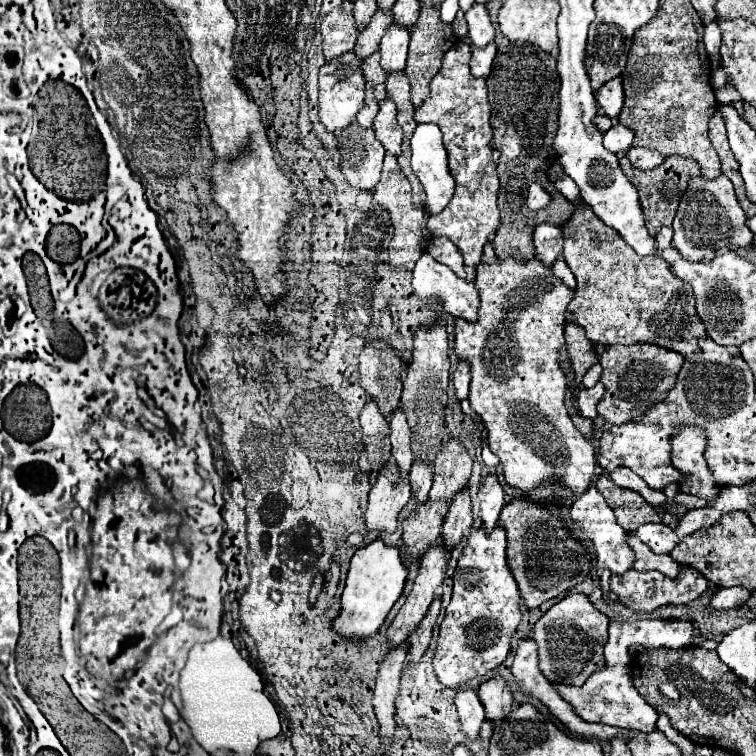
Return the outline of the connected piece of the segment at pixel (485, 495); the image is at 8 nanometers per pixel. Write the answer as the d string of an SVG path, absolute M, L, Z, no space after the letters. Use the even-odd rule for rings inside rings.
M489 474L481 488L479 488L479 500L481 500L481 518L483 518L483 528L487 532L493 530L493 526L499 520L499 512L505 506L503 498L503 488L499 484L497 474Z

